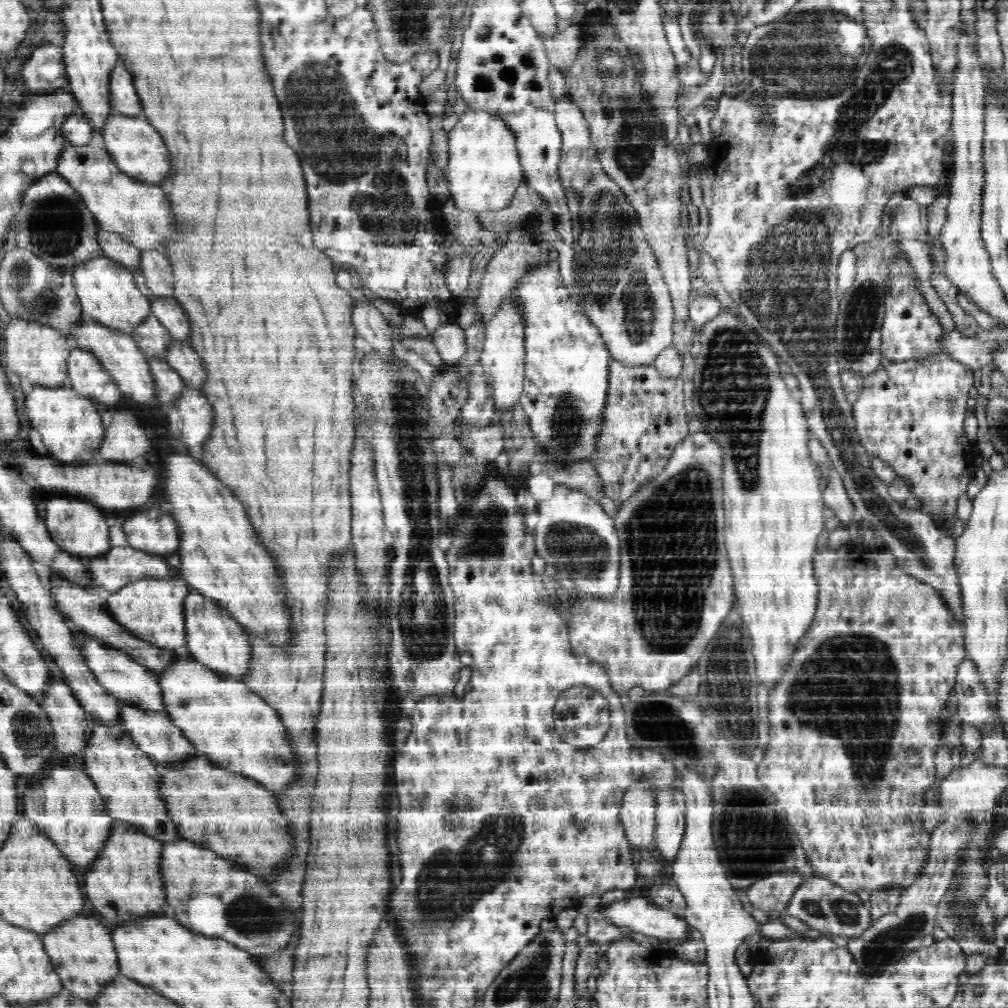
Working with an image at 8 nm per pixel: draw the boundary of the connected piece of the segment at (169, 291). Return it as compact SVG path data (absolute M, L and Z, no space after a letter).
M141 249L141 254L139 266L150 291L156 297L172 298L175 280L168 258L158 249Z

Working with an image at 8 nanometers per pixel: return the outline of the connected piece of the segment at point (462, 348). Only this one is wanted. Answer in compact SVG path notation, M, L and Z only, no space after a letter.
M457 323L435 328L431 342L437 348L438 355L446 367L456 364L467 352L464 329Z

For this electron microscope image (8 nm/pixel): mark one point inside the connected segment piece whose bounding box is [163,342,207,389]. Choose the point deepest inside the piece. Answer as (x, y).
(180, 357)

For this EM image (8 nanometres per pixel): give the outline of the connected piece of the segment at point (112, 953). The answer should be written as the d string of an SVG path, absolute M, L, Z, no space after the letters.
M74 918L72 922L64 922L64 926L56 926L56 930L47 932L43 938L44 950L51 958L56 974L73 995L86 1001L99 997L107 982L119 974L119 958L112 944L110 932L94 918Z

